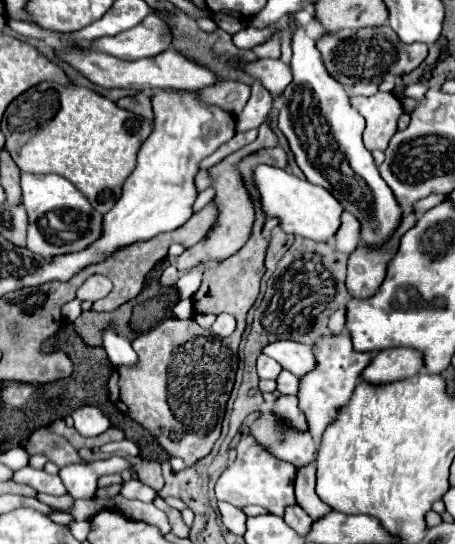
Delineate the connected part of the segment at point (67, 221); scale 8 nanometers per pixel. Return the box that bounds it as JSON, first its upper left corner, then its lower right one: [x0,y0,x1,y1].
[22,174,102,258]

